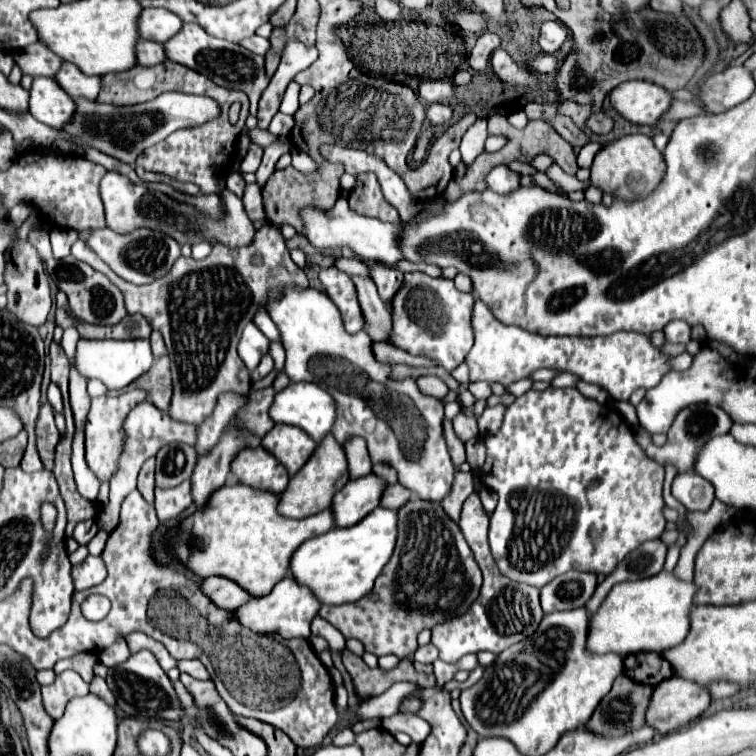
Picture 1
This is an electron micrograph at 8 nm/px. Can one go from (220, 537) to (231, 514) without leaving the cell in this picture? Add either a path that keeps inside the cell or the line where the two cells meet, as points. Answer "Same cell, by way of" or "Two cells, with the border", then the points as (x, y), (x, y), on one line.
Same cell, by way of (233, 527)

